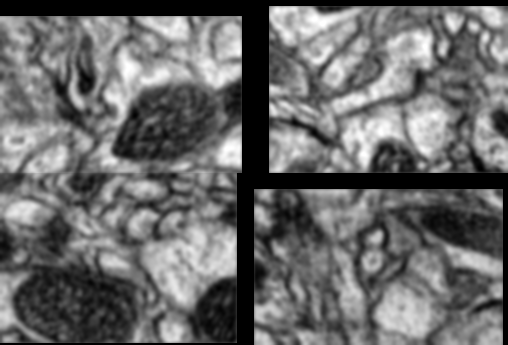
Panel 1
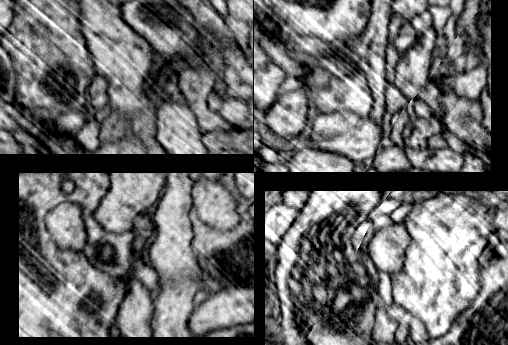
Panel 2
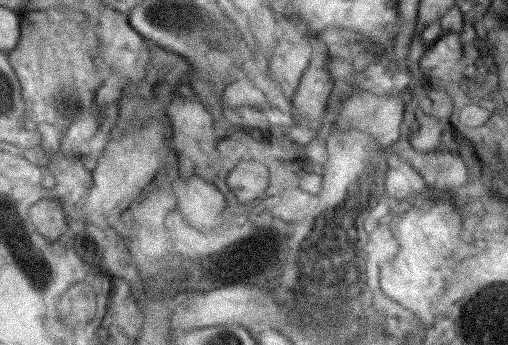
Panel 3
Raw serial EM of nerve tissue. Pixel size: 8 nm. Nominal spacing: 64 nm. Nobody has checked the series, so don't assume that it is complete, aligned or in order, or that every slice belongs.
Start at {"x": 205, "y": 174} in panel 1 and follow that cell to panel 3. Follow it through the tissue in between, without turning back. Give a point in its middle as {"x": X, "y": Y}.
{"x": 439, "y": 169}

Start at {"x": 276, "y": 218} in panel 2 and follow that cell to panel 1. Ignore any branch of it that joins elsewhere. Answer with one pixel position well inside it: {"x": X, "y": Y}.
{"x": 27, "y": 212}

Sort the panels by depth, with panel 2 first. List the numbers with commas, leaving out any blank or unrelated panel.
2, 3, 1

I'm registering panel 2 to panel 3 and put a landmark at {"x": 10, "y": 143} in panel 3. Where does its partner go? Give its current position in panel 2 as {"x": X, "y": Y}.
{"x": 8, "y": 132}

